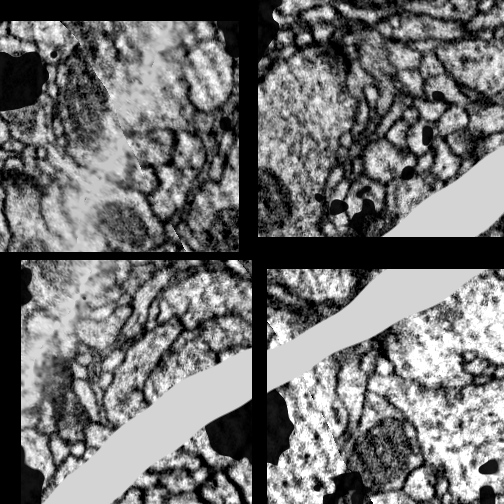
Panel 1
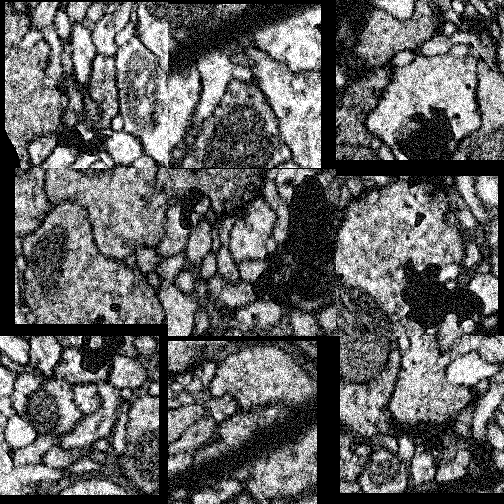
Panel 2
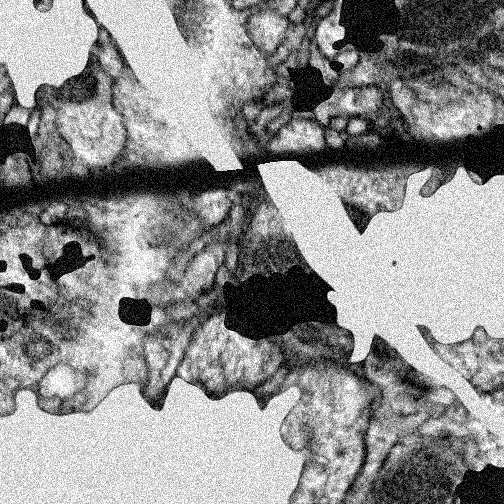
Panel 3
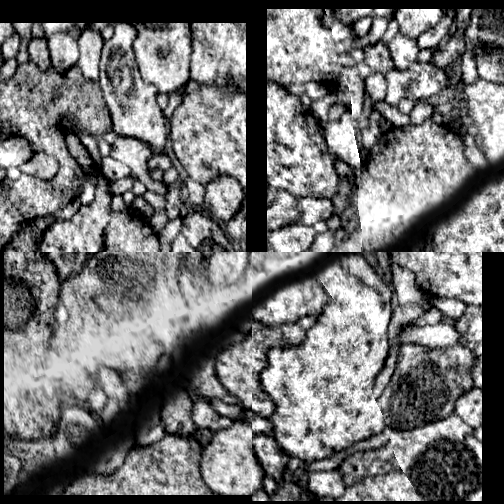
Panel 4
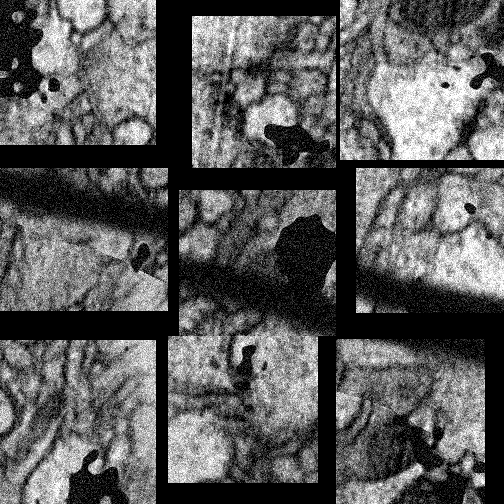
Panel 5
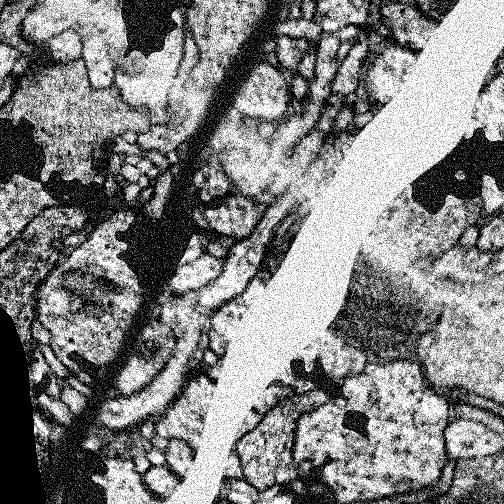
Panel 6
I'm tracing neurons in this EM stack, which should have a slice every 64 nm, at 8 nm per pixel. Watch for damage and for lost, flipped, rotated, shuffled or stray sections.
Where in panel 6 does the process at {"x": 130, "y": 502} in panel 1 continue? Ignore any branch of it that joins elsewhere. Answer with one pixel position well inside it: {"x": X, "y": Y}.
{"x": 182, "y": 459}

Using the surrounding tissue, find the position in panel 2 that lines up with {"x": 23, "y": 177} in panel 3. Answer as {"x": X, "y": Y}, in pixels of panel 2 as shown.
{"x": 109, "y": 80}

